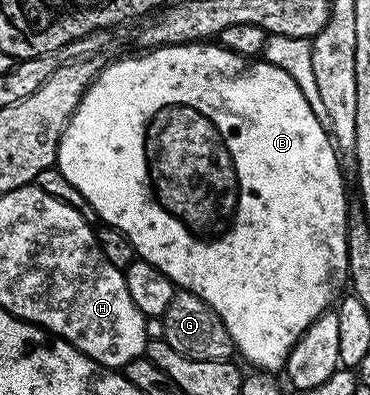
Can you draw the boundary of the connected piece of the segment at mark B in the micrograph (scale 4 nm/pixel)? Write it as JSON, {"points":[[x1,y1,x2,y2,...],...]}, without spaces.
{"points":[[217,42,163,46,140,54,142,56,129,56,126,60,106,63,102,67,63,130,55,166,65,175,67,182,71,182,71,186,75,186,75,190,91,202,101,224,123,230,123,234,131,238,131,246,140,259,151,262,151,266,158,268,178,289,203,298,203,302,219,314,231,334,234,349,246,365,249,363,257,370,280,373,297,339,324,312,338,303,343,292,341,287,346,287,349,278,349,210,345,200,345,184,341,181,341,164,337,161,338,149,326,125,321,124,315,110,311,110,295,78,291,78,287,70,279,70,279,66,268,64,263,58,241,56]]}

